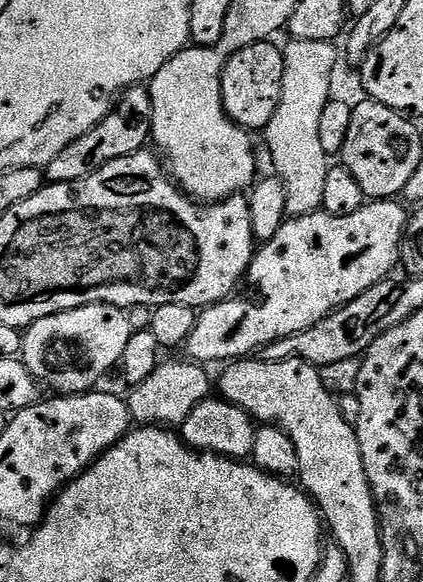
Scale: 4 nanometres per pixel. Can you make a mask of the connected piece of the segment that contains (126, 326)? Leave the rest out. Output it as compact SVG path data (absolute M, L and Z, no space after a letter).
M89 304L76 310L40 318L35 324L30 325L22 336L20 359L39 385L46 387L47 384L52 390L51 393L59 396L78 396L81 392L97 389L101 385L98 383L109 374L110 368L119 367L130 336L130 323L123 309L111 304Z

